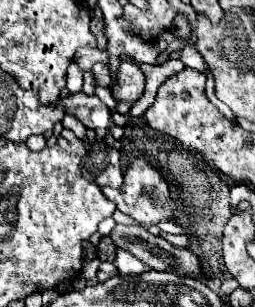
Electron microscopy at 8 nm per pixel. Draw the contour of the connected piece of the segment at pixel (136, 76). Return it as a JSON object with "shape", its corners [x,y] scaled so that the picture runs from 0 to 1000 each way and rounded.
{"shape":[[[486,199],[455,244],[455,270],[431,283],[439,316],[455,329],[533,329],[565,296],[565,244],[525,212]]]}

